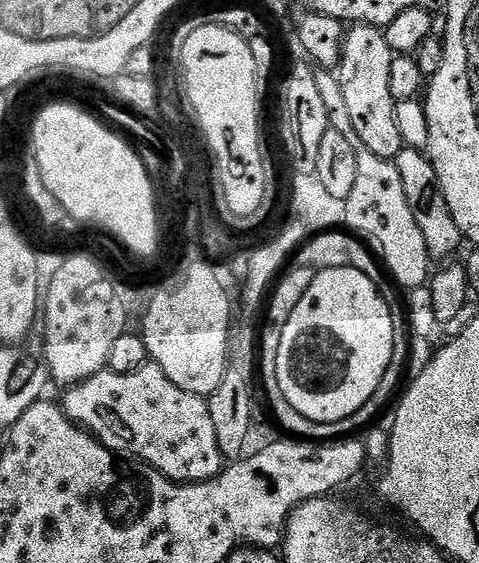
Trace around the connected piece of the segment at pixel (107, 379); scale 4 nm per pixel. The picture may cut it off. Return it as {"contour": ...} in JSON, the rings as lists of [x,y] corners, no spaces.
{"contour":[[[147,363],[127,373],[117,373],[107,367],[84,379],[79,385],[69,386],[65,393],[66,398],[61,398],[60,404],[75,423],[82,426],[87,433],[94,434],[114,453],[145,461],[170,481],[210,481],[224,468],[224,458],[216,443],[216,427],[212,423],[209,400],[192,391],[184,391],[184,387],[176,387],[176,383],[172,383],[172,379],[168,379],[168,375],[164,375],[164,371],[160,371],[156,364]]]}

